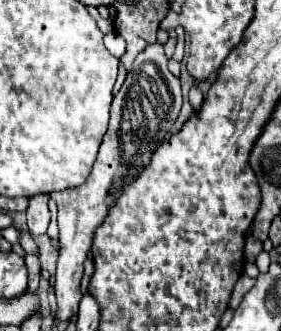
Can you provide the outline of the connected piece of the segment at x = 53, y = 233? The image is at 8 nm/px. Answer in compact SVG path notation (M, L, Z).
M53 200L49 202L49 210L51 210L51 224L49 224L47 236L49 236L53 242L57 242L57 236L59 236L59 230L57 230L57 206L55 206Z

